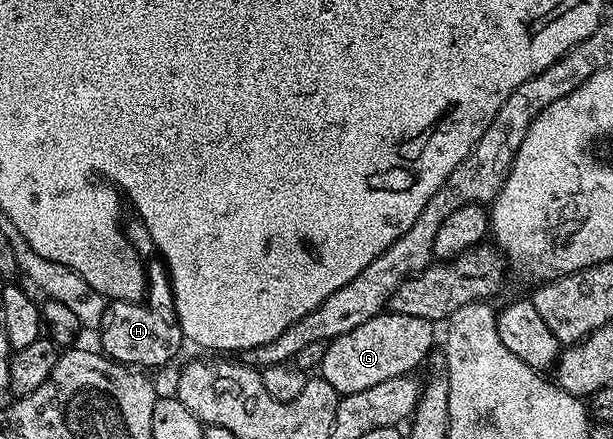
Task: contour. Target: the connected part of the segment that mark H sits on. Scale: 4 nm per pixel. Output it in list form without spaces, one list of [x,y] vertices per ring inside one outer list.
[[[150,280],[147,285],[147,296],[142,301],[114,301],[108,306],[105,318],[101,320],[99,330],[100,348],[106,357],[126,367],[140,367],[150,371],[156,365],[165,365],[183,346],[181,324],[177,318],[177,308],[173,305],[173,290],[168,280]]]

